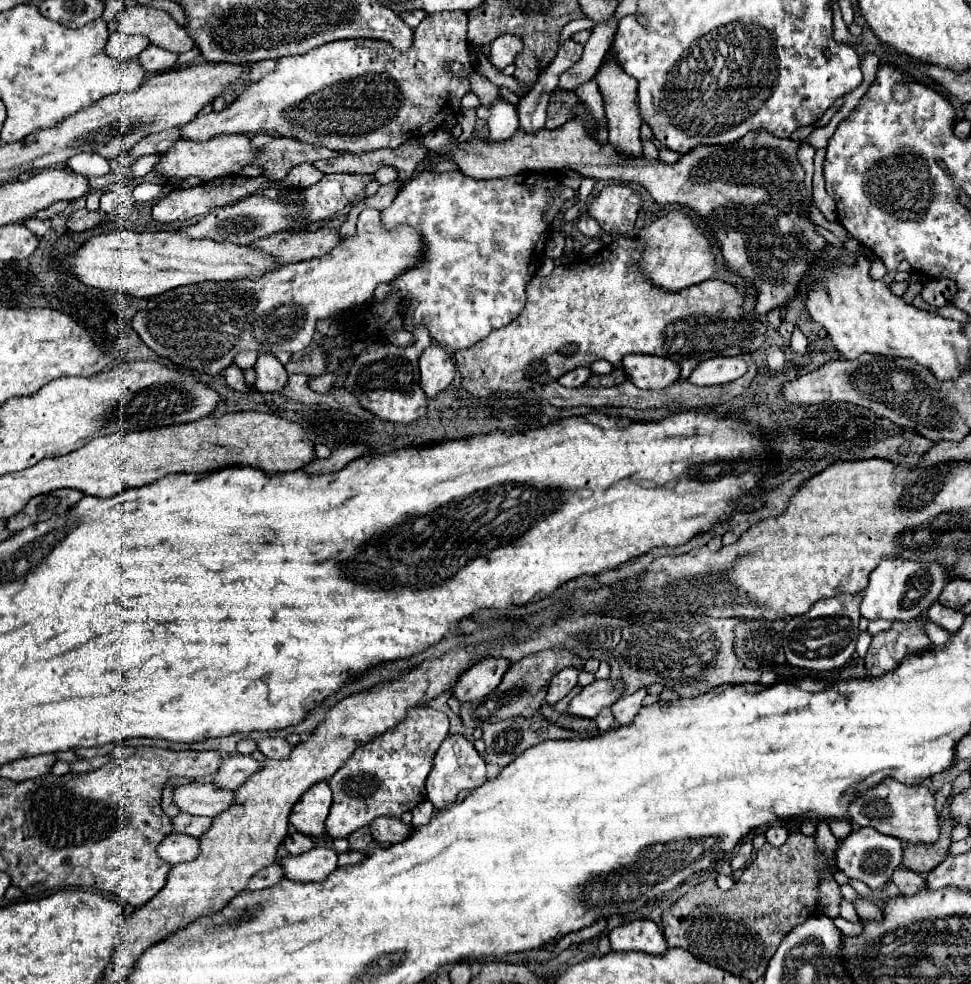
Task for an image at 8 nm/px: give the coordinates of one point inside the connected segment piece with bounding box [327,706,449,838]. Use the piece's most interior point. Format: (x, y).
(386, 777)

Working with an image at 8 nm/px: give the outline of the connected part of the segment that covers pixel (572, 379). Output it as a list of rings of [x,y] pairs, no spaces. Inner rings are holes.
[[[575,368],[573,372],[561,376],[559,384],[565,386],[565,388],[581,388],[589,380],[589,376],[591,376],[591,370],[589,368]]]

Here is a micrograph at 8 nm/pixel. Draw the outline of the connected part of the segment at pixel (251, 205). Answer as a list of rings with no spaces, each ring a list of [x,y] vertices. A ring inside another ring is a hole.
[[[253,194],[253,196],[247,196],[231,206],[215,208],[201,222],[187,226],[181,232],[185,232],[185,236],[189,236],[193,240],[213,240],[213,242],[231,242],[237,246],[247,246],[247,244],[251,244],[259,238],[265,238],[273,232],[291,230],[291,222],[285,220],[285,216],[291,216],[291,214],[293,212],[285,206],[285,202],[281,198],[269,200],[263,194]]]

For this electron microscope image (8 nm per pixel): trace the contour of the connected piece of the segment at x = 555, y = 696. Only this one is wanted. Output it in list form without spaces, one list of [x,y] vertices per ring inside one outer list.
[[[563,668],[557,676],[553,676],[553,680],[551,680],[549,688],[547,688],[545,700],[549,704],[555,704],[561,698],[565,698],[577,686],[577,674],[579,674],[577,668]]]

